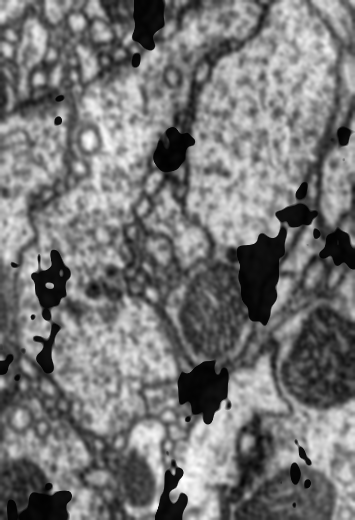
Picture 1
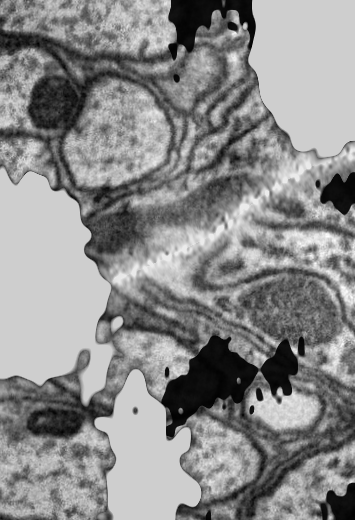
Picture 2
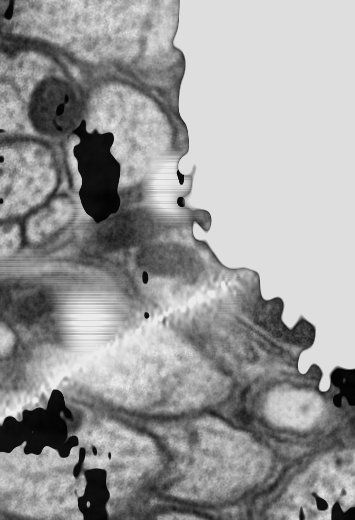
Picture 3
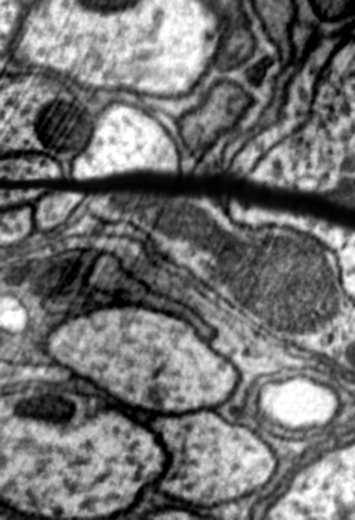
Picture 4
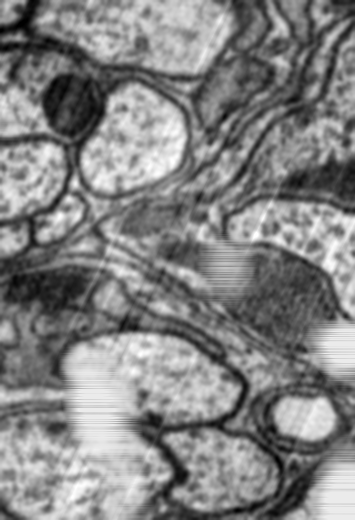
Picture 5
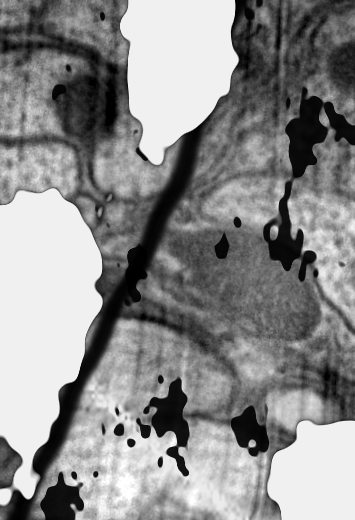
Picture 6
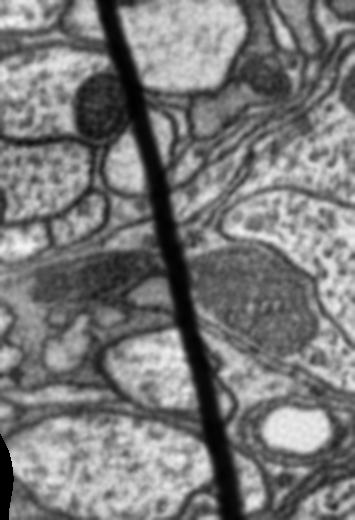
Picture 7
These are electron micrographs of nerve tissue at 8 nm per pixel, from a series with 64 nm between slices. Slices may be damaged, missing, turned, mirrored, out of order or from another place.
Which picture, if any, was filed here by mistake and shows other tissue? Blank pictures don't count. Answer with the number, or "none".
1

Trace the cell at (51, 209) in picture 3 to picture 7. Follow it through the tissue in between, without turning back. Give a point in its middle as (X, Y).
(88, 217)

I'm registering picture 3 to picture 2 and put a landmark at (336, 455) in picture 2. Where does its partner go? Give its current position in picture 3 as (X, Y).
(337, 452)

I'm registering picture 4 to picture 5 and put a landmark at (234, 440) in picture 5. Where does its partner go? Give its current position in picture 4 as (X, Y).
(236, 430)

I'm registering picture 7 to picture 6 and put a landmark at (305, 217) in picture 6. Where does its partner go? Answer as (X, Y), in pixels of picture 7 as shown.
(306, 232)

